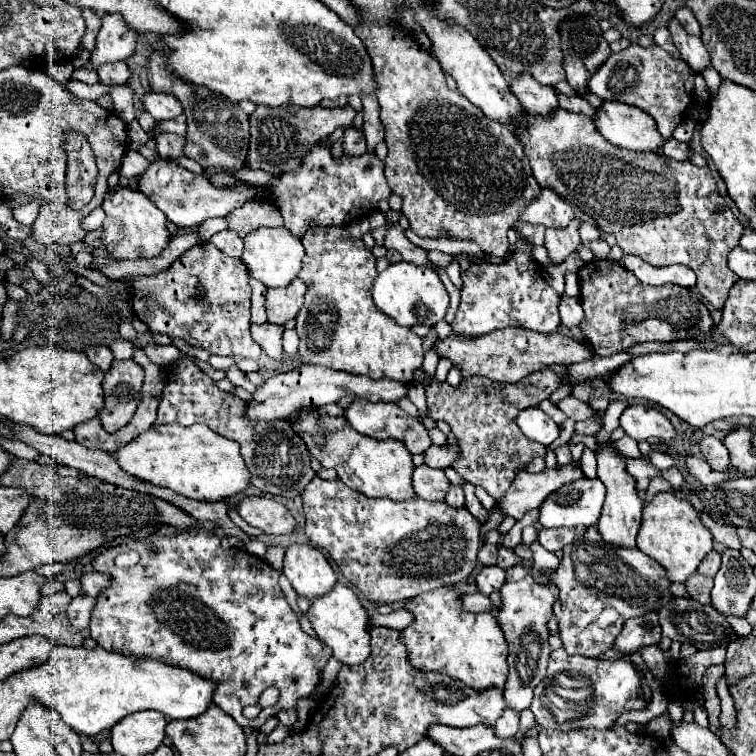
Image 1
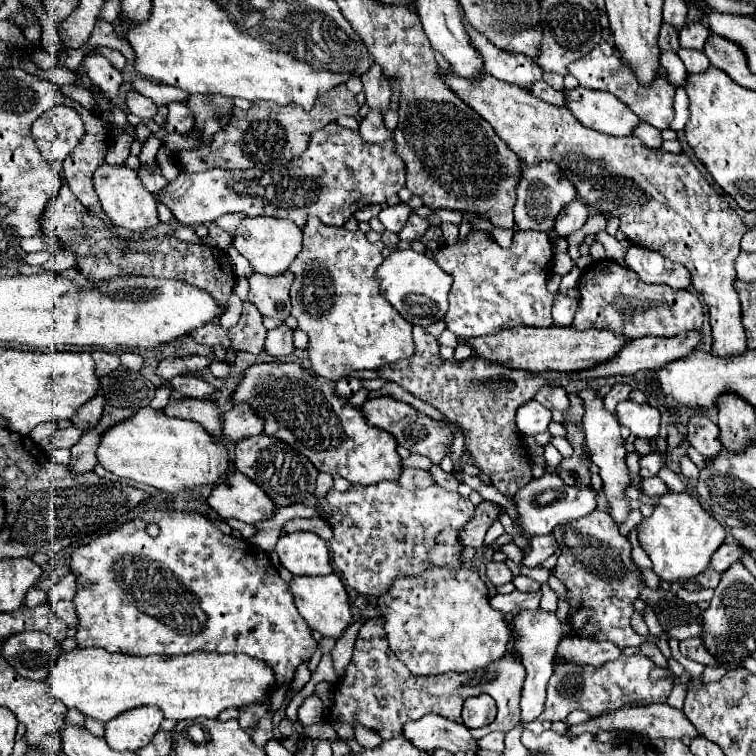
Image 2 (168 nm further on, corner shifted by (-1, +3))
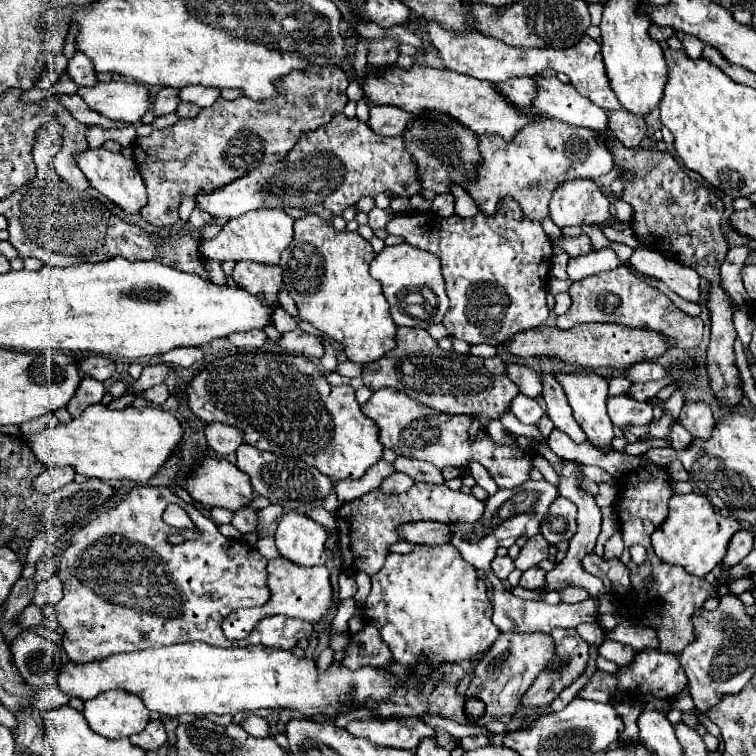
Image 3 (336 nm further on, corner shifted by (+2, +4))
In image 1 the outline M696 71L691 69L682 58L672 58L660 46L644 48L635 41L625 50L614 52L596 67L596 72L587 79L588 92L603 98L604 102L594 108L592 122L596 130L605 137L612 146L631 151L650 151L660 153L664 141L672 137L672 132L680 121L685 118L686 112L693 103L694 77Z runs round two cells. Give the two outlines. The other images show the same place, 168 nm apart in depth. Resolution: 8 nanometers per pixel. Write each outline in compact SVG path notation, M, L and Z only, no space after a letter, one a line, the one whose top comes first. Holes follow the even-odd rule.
M635 41L625 50L614 52L596 67L596 72L587 79L588 92L596 94L603 100L623 102L643 110L653 117L656 131L664 140L672 137L672 132L693 103L694 77L696 71L691 69L682 58L672 58L660 46L644 48Z
M604 100L603 104L594 108L592 122L601 136L619 149L660 153L665 141L656 131L653 117L623 102Z

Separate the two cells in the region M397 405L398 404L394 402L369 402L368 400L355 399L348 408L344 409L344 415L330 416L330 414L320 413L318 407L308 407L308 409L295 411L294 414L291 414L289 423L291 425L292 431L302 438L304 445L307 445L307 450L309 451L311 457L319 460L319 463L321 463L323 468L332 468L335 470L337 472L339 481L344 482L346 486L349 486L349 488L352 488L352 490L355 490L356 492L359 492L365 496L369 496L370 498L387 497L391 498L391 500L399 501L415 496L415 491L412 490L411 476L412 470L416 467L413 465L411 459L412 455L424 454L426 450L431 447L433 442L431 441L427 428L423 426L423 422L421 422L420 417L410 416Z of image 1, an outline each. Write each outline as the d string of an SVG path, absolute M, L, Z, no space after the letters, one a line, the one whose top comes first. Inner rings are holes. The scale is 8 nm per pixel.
M355 399L348 408L344 409L344 416L360 434L376 439L396 438L403 442L411 455L424 454L433 444L427 428L423 426L420 417L410 416L397 405L394 402L369 402Z
M308 407L295 411L291 414L289 423L292 431L302 438L304 445L307 445L312 458L316 458L323 468L332 468L337 472L338 479L344 482L346 486L352 488L370 498L387 497L391 500L404 500L415 496L412 490L412 470L416 468L412 462L412 455L407 451L403 442L396 438L376 439L371 436L365 436L357 432L344 415L330 416L330 414L320 413L318 407Z

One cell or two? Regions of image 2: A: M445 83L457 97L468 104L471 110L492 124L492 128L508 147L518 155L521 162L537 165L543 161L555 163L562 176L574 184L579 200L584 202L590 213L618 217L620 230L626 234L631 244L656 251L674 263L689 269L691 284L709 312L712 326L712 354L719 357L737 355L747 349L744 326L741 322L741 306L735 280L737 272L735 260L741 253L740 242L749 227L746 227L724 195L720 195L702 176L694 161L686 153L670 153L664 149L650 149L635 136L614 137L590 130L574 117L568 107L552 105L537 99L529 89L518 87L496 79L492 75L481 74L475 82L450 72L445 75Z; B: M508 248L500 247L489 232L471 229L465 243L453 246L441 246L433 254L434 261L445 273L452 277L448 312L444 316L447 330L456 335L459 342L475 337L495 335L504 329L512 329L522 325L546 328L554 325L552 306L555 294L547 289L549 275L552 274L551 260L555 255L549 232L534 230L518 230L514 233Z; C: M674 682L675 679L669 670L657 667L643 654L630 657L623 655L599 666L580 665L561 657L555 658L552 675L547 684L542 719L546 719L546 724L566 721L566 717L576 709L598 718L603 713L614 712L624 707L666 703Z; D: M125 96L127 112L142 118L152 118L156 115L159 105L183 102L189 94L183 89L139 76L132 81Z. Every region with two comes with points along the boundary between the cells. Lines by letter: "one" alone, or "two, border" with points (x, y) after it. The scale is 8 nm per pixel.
A: one
B: one
C: one
D: two, border (129, 89), (148, 96), (158, 106)

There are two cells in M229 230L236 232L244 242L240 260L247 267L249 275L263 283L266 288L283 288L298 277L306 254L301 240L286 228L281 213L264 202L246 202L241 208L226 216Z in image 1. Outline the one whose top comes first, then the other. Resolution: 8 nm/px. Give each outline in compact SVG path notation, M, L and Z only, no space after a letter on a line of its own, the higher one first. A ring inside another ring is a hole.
M246 202L241 208L226 216L229 230L236 232L239 238L245 238L249 232L259 227L279 227L284 225L281 213L264 202Z
M285 225L256 228L242 240L245 250L243 250L240 260L247 267L249 275L263 283L266 288L289 286L293 279L298 277L306 252L301 240L293 236Z

